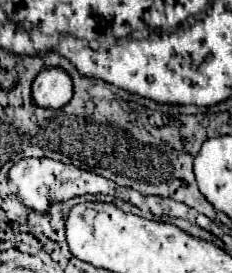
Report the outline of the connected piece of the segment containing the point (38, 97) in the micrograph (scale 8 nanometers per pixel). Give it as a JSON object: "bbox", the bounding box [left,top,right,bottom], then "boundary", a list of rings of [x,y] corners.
{"bbox":[32,68,72,108],"boundary":[[[60,68],[42,70],[32,84],[32,100],[40,108],[62,108],[72,98],[72,80]]]}

